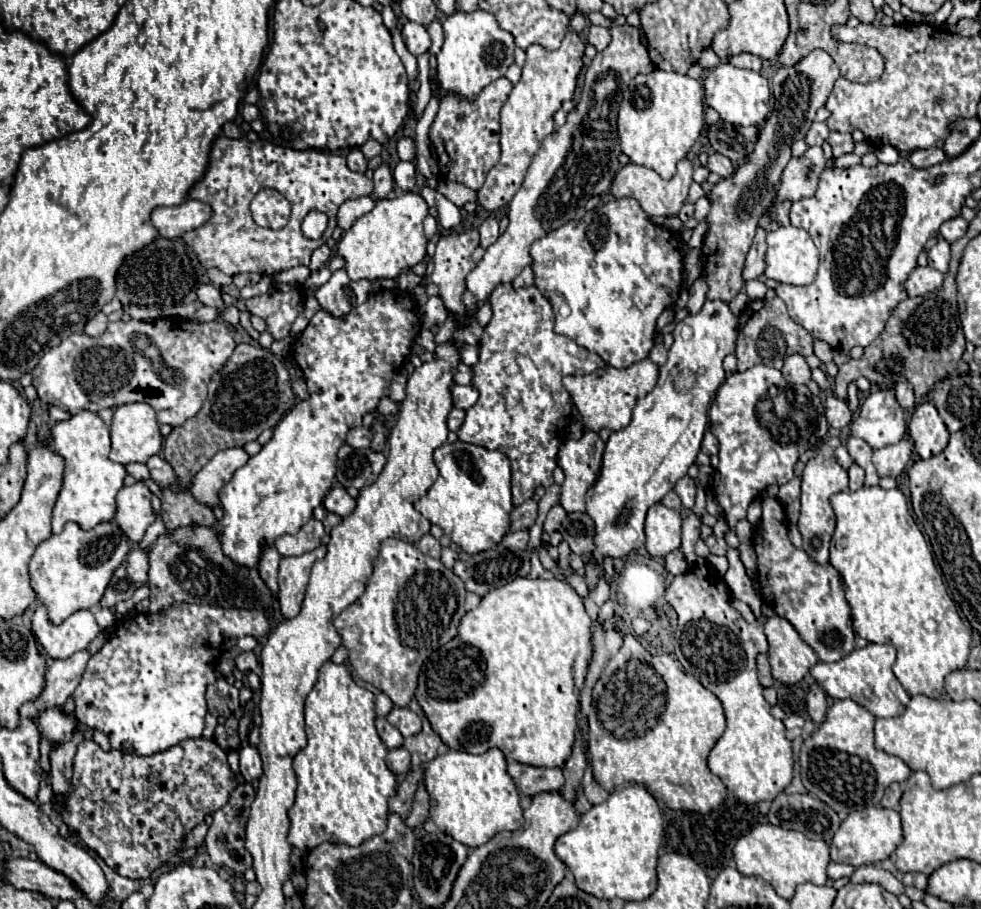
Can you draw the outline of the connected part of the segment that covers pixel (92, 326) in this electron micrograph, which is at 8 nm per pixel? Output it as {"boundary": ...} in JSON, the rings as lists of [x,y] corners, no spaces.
{"boundary":[[[98,312],[86,326],[84,326],[84,334],[88,334],[88,336],[92,336],[92,338],[96,338],[96,336],[100,336],[104,330],[106,330],[106,316],[102,314],[102,312]]]}

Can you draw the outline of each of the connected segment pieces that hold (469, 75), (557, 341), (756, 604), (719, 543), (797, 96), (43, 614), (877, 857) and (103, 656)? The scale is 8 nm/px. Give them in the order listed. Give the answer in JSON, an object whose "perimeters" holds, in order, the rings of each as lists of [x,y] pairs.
{"perimeters":[[[[454,12],[444,22],[444,46],[436,58],[440,86],[464,98],[476,98],[484,86],[502,78],[514,62],[514,36],[502,30],[490,12]]],[[[498,284],[490,294],[492,320],[484,328],[478,342],[478,362],[472,366],[472,386],[480,392],[478,402],[466,410],[464,424],[456,432],[462,442],[478,444],[488,450],[500,450],[508,456],[512,464],[512,504],[520,506],[524,500],[532,498],[538,486],[548,488],[554,484],[552,470],[556,468],[556,454],[560,444],[566,440],[566,424],[572,410],[570,394],[562,384],[566,374],[590,374],[606,362],[578,346],[566,336],[554,332],[554,312],[550,302],[540,294],[536,286],[512,288],[510,284]]],[[[730,548],[728,554],[726,554],[728,562],[730,562],[730,568],[728,572],[724,574],[724,582],[726,586],[730,588],[730,594],[732,598],[738,598],[742,600],[744,604],[748,604],[752,608],[755,617],[760,620],[762,616],[761,607],[763,600],[758,590],[754,588],[754,580],[748,578],[746,574],[746,568],[744,564],[740,562],[740,556],[738,556],[738,550],[736,548]]],[[[712,534],[712,536],[708,536],[704,542],[706,542],[706,546],[710,548],[710,552],[712,552],[712,554],[716,554],[716,556],[724,556],[724,554],[726,554],[726,550],[728,550],[728,546],[726,546],[724,538],[716,538],[714,534]]],[[[820,48],[812,50],[794,66],[778,68],[778,72],[774,74],[774,112],[760,130],[754,154],[750,154],[750,158],[746,158],[746,162],[730,178],[720,180],[710,194],[710,228],[702,246],[704,276],[710,286],[708,298],[726,298],[726,302],[730,302],[742,290],[742,268],[746,262],[746,252],[752,246],[760,216],[766,214],[766,206],[774,202],[774,186],[778,186],[778,174],[782,174],[782,166],[786,166],[786,162],[792,158],[792,140],[804,138],[816,110],[826,104],[826,98],[830,96],[830,90],[838,76],[838,66],[830,58],[830,54]]],[[[38,604],[32,616],[32,632],[50,658],[68,658],[70,654],[88,648],[100,628],[90,610],[78,610],[62,624],[52,624],[46,606]]],[[[870,806],[866,810],[848,814],[848,818],[840,824],[838,832],[832,838],[832,846],[838,850],[830,850],[830,852],[834,862],[862,866],[862,864],[876,864],[886,860],[898,848],[900,842],[902,842],[900,814],[896,810],[888,810],[882,806]]],[[[178,604],[164,614],[138,614],[134,618],[126,618],[116,626],[108,642],[90,658],[74,692],[74,716],[80,724],[104,732],[112,748],[136,756],[152,756],[180,744],[182,740],[200,738],[204,730],[204,716],[208,712],[204,694],[206,686],[216,682],[214,666],[222,654],[224,640],[234,636],[254,636],[262,640],[268,632],[270,622],[258,610],[254,610],[254,614],[242,614],[242,610]]]]}

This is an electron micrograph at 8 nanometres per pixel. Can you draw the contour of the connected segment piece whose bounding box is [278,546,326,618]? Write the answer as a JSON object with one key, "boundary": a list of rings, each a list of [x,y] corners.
{"boundary":[[[324,546],[302,556],[284,556],[280,560],[278,600],[280,600],[284,618],[292,618],[300,612],[302,598],[306,594],[306,582],[310,578],[310,570],[316,560],[322,560],[322,554],[326,554]]]}

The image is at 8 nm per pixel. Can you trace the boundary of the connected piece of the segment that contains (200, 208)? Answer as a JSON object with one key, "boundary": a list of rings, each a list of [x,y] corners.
{"boundary":[[[184,200],[172,208],[156,208],[150,214],[150,222],[164,238],[180,238],[184,232],[196,230],[210,218],[210,206],[198,200]]]}

